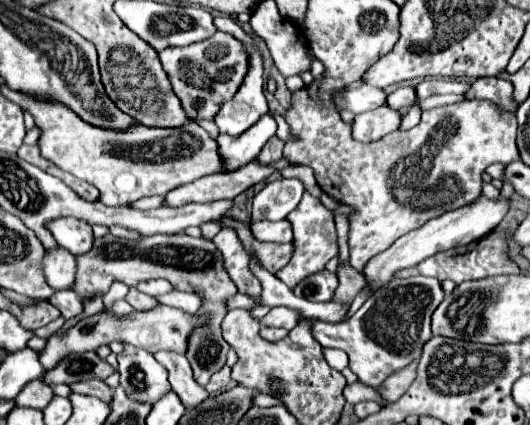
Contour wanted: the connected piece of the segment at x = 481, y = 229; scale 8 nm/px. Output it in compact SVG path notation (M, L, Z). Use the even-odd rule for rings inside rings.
M479 197L471 205L465 205L461 209L443 213L441 217L435 217L435 219L427 221L423 227L399 237L389 249L375 255L365 267L365 279L367 279L367 283L373 283L373 285L381 287L381 285L389 283L393 279L395 271L399 271L399 269L413 267L413 265L421 263L423 259L431 257L439 251L461 247L461 245L467 245L467 243L471 243L479 237L485 237L489 231L493 231L499 225L499 221L505 217L507 211L509 211L509 201L507 199L499 197L499 201L491 201L487 197Z

